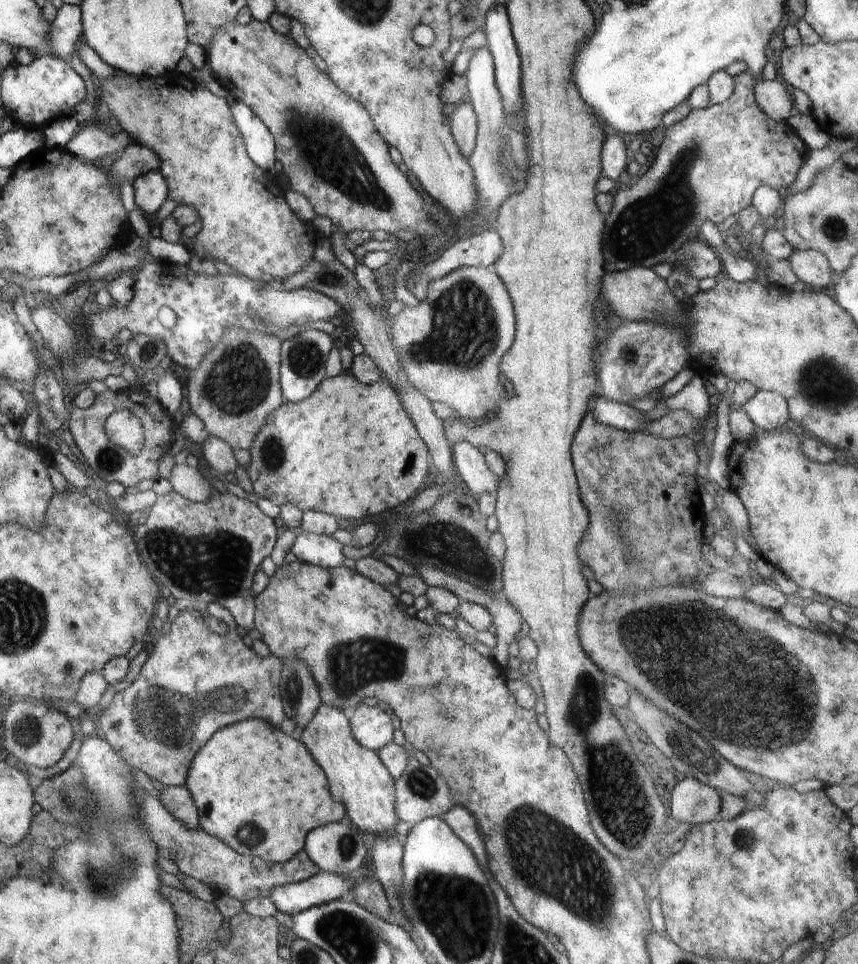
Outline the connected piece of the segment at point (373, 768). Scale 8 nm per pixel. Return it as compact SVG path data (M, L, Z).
M322 703L316 710L314 718L304 726L297 738L300 738L314 760L320 764L328 779L332 798L342 802L346 815L354 826L365 833L367 837L390 836L395 834L398 823L396 816L396 788L394 778L386 770L377 752L360 746L353 737L350 728L352 721L345 715L343 709L326 706Z

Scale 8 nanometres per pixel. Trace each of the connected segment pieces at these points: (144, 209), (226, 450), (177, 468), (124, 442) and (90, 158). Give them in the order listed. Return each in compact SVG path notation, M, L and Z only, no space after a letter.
M160 170L147 172L132 182L134 201L145 217L154 217L169 196L166 180Z
M216 436L208 437L201 446L197 448L203 455L203 460L211 468L210 470L223 477L225 474L234 472L237 460L233 449Z
M178 460L173 466L170 484L180 496L194 502L204 502L212 494L212 486L198 468L190 467L183 460Z
M130 411L113 412L107 419L106 433L113 442L128 450L132 456L138 456L146 442L142 422Z
M92 126L82 128L66 145L67 150L76 157L88 162L110 162L122 154L126 144L133 142L130 136L108 134L104 128L92 130Z

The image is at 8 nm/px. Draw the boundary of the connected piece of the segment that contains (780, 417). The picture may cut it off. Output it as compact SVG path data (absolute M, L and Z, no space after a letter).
M758 389L742 408L758 429L776 431L790 426L788 405L779 392Z

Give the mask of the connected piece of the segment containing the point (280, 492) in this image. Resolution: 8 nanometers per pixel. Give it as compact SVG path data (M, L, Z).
M342 372L339 376L324 378L316 391L300 403L283 403L280 408L274 410L268 416L268 420L264 422L264 426L260 428L260 432L256 434L256 438L254 438L254 442L248 450L250 464L243 469L248 473L250 489L253 492L256 492L262 498L267 498L276 506L288 503L295 504L296 508L301 511L328 513L335 518L344 520L360 520L360 518L366 518L366 516L376 516L376 514L384 512L384 508L386 508L386 511L395 513L402 508L402 504L407 506L419 493L418 490L422 491L430 483L430 475L433 472L432 465L429 463L428 447L424 444L424 440L420 438L418 430L414 428L414 423L410 420L408 412L404 410L398 390L384 377L372 384L364 384L350 372Z

